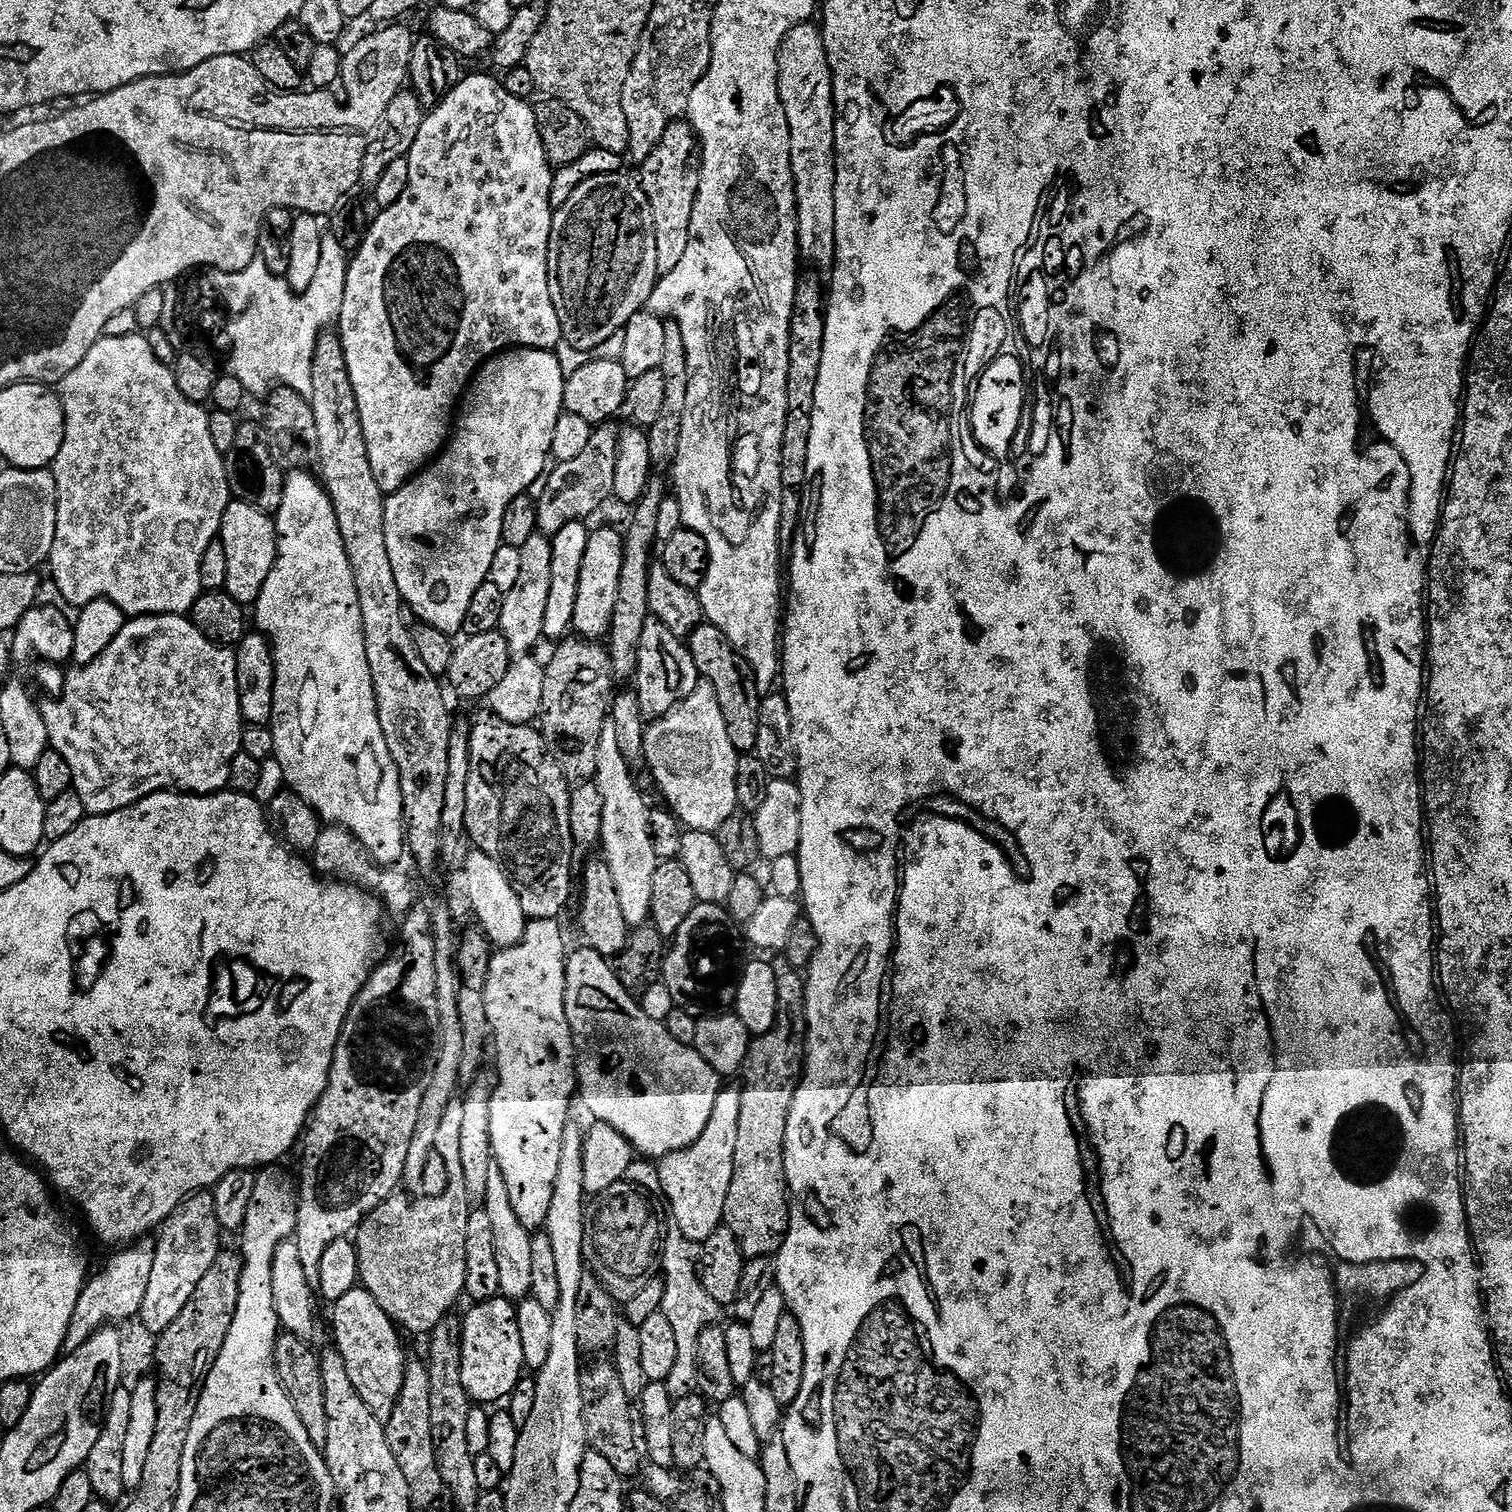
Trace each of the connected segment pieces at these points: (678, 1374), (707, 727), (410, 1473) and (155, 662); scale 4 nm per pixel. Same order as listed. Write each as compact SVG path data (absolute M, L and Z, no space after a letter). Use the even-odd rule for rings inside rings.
M672 1236L672 1244L664 1244L662 1253L662 1277L665 1282L662 1311L666 1314L666 1318L670 1318L670 1326L674 1326L674 1336L678 1338L678 1362L666 1381L668 1393L672 1395L673 1401L686 1398L697 1387L698 1338L707 1328L721 1323L720 1312L722 1312L722 1305L714 1302L714 1298L710 1298L710 1294L706 1294L700 1281L699 1272L693 1274L692 1260L688 1260L688 1256L684 1256L684 1252L680 1252L680 1248L676 1248L676 1240L680 1240L680 1236Z
M697 694L660 717L658 726L644 738L644 764L668 798L667 805L685 829L715 833L726 818L738 811L736 775L739 757L726 730L718 696Z
M409 1359L404 1365L404 1385L402 1394L394 1406L394 1414L386 1422L386 1431L390 1450L398 1458L398 1466L410 1486L413 1505L417 1509L432 1508L445 1495L442 1475L439 1474L438 1462L435 1461L434 1438L430 1426L430 1374L423 1359Z
M171 614L138 616L124 623L122 630L118 630L118 638L114 638L114 642L110 642L110 646L106 646L106 650L102 650L102 654L98 654L98 658L94 658L94 662L73 667L73 669L67 673L65 678L65 692L56 699L45 699L40 704L40 713L44 715L51 751L62 754L62 758L66 758L66 762L70 762L72 787L82 798L85 813L93 816L105 816L107 812L116 812L119 808L130 806L155 792L179 790L207 794L222 792L228 788L230 762L234 762L234 758L242 751L242 734L246 727L238 702L236 653L231 647L220 647L211 641L184 614L179 616L171 616Z

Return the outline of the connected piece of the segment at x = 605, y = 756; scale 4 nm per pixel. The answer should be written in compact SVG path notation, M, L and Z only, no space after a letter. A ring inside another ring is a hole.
M612 719L604 723L602 738L598 746L598 762L594 783L600 788L602 802L601 834L599 843L604 848L602 858L610 866L614 886L618 886L618 902L622 905L622 918L626 918L629 929L637 930L649 923L650 894L653 893L654 870L658 863L651 834L650 805L636 789L633 769L618 750L618 730Z

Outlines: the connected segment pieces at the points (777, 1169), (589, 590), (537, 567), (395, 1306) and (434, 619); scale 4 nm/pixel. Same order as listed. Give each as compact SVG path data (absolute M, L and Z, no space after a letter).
M775 957L772 962L775 970L775 989L778 991L778 1006L775 1022L770 1031L757 1035L748 1045L746 1073L748 1081L742 1087L740 1097L740 1121L738 1122L738 1150L734 1150L734 1178L730 1194L726 1194L724 1224L736 1235L741 1250L748 1260L775 1257L784 1245L788 1224L792 1221L790 1193L786 1166L784 1165L784 1139L786 1122L795 1100L796 1085L804 1070L806 1059L807 1020L805 1018L805 977L783 957Z
M612 528L589 531L586 555L582 557L582 574L578 574L578 598L574 602L572 627L577 637L603 641L614 618L614 602L618 599L618 578L622 578L625 537Z
M535 534L519 547L522 554L522 571L514 590L505 592L499 632L504 635L513 657L527 656L544 636L542 621L546 618L546 602L550 599L550 566L552 565L552 541L543 534Z
M393 1194L389 1200L384 1200L379 1206L367 1216L356 1229L354 1233L354 1243L356 1246L356 1259L358 1261L358 1280L359 1283L370 1294L374 1294L374 1298L378 1302L378 1306L382 1306L382 1310L386 1310L386 1314L392 1320L392 1323L399 1326L405 1333L408 1332L424 1332L423 1334L431 1334L434 1326L438 1326L438 1322L449 1319L452 1307L459 1302L460 1296L465 1295L464 1287L466 1286L466 1226L468 1225L468 1214L470 1211L469 1197L460 1194L455 1200L452 1194L446 1196L424 1196L416 1198L420 1200L412 1201L407 1195Z
M522 348L505 350L480 365L472 377L459 405L459 415L454 420L454 431L447 441L446 447L425 467L416 473L396 492L391 493L384 502L384 517L386 518L386 550L390 550L390 566L394 566L394 579L398 581L398 590L402 594L405 605L420 615L419 619L425 624L449 634L459 633L464 627L471 598L488 580L490 566L494 562L494 554L498 554L503 538L503 519L506 508L514 502L514 498L525 495L528 487L539 481L545 475L552 455L554 442L554 426L558 426L558 418L564 412L564 382L565 375L558 362L555 351L542 348Z

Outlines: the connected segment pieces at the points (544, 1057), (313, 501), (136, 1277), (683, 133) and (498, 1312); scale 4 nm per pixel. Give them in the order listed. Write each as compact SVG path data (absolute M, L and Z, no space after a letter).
M556 918L532 920L519 944L499 949L490 960L484 991L490 1036L497 1052L498 1083L490 1106L492 1154L495 1167L504 1175L507 1207L518 1214L522 1226L529 1230L545 1227L558 1178L558 1160L562 1158L564 1131L570 1122L568 1111L572 1108L572 1095L574 1098L578 1092L576 1048L564 1005L566 949L560 922Z
M289 471L284 481L282 506L275 512L274 519L276 522L276 561L270 570L270 578L266 578L266 586L262 586L262 594L256 599L254 611L256 611L255 627L272 642L274 666L276 667L274 714L270 725L274 734L275 763L282 766L285 785L300 795L318 813L321 821L332 826L343 825L345 808L349 812L346 827L362 842L362 846L373 861L380 866L396 864L403 856L406 856L402 786L398 778L398 766L392 761L392 755L386 746L386 734L382 734L382 722L378 718L374 682L370 674L370 662L366 658L362 606L358 606L358 586L354 586L354 570L350 566L350 558L346 558L346 546L342 542L342 530L338 530L336 511L331 498L328 497L328 491L311 471Z
M155 1239L137 1240L117 1252L120 1253L97 1276L95 1273L85 1283L64 1339L65 1353L75 1354L99 1329L120 1326L123 1320L128 1320L131 1316L132 1319L139 1317L142 1301L146 1298L146 1289L150 1283L150 1273L154 1270Z
M691 123L671 124L664 137L656 143L654 151L643 160L641 168L644 169L638 172L638 179L644 185L656 223L656 268L663 274L682 262L682 254L686 254L690 242L690 218L694 214L700 181L700 149Z
M497 1298L473 1303L471 1307L468 1317L462 1320L462 1383L477 1405L503 1401L511 1397L526 1372L517 1305L513 1301Z

